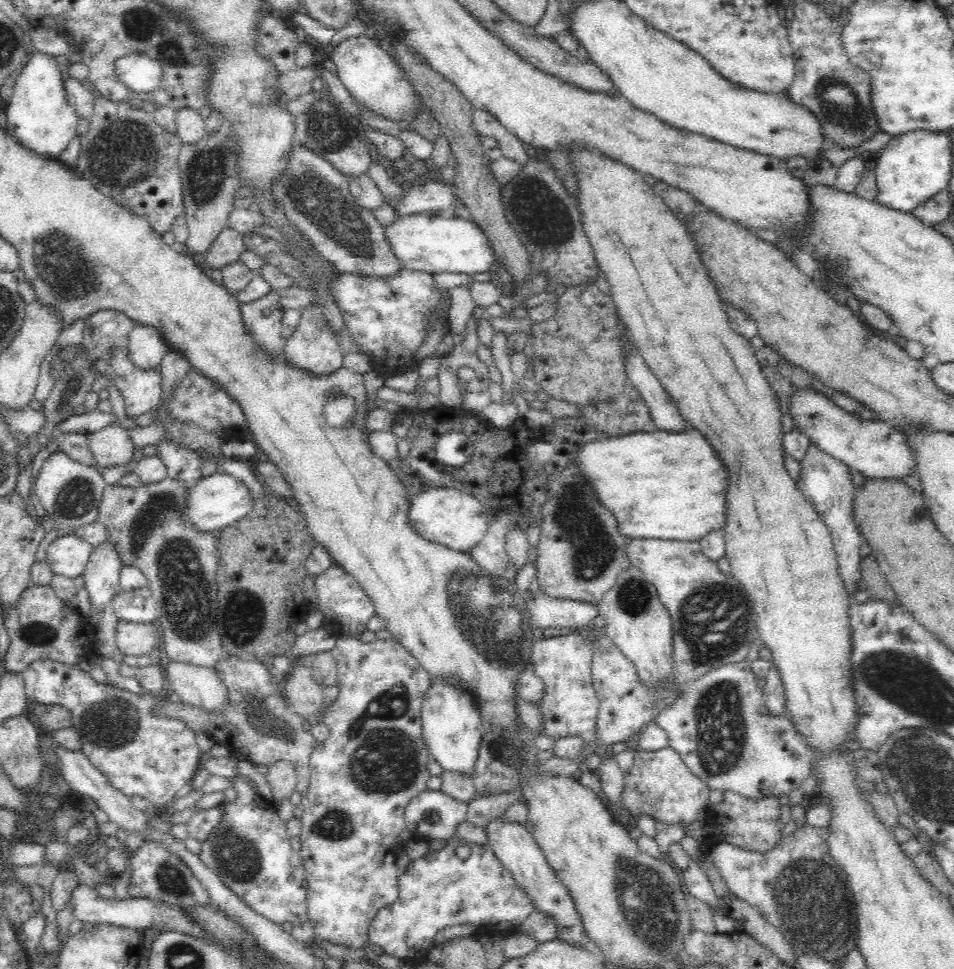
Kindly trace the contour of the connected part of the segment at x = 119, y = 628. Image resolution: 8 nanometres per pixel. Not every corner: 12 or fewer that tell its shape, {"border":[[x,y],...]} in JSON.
{"border":[[119,620],[115,641],[126,655],[150,655],[161,641],[156,622]]}

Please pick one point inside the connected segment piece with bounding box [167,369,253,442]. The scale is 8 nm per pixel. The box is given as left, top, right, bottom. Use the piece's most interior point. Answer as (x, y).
(197, 400)

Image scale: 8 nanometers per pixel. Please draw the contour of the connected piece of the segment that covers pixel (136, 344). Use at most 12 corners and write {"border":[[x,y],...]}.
{"border":[[134,326],[126,338],[135,368],[154,370],[170,351],[160,332]]}

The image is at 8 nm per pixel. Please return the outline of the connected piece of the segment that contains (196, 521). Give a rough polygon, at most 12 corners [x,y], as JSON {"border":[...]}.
{"border":[[217,470],[188,489],[183,516],[202,533],[242,520],[251,490]]}

